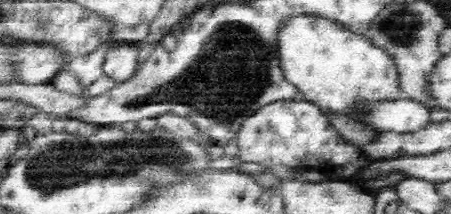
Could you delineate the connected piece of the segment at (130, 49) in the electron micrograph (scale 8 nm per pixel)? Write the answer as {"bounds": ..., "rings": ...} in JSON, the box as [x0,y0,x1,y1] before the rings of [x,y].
{"bounds":[105,42,142,83],"rings":[[[117,42],[106,54],[105,73],[117,83],[124,82],[134,74],[140,58],[142,58],[142,52],[139,44]]]}

